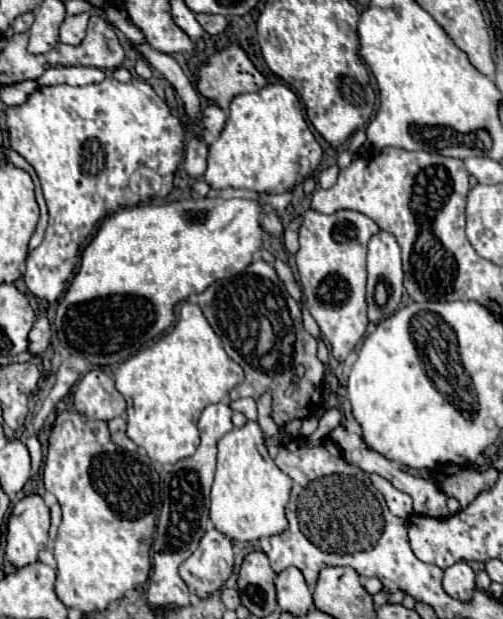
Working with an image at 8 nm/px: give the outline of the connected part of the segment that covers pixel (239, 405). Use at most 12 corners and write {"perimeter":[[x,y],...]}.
{"perimeter":[[238,398],[230,408],[242,412],[248,420],[256,420],[254,398]]}

